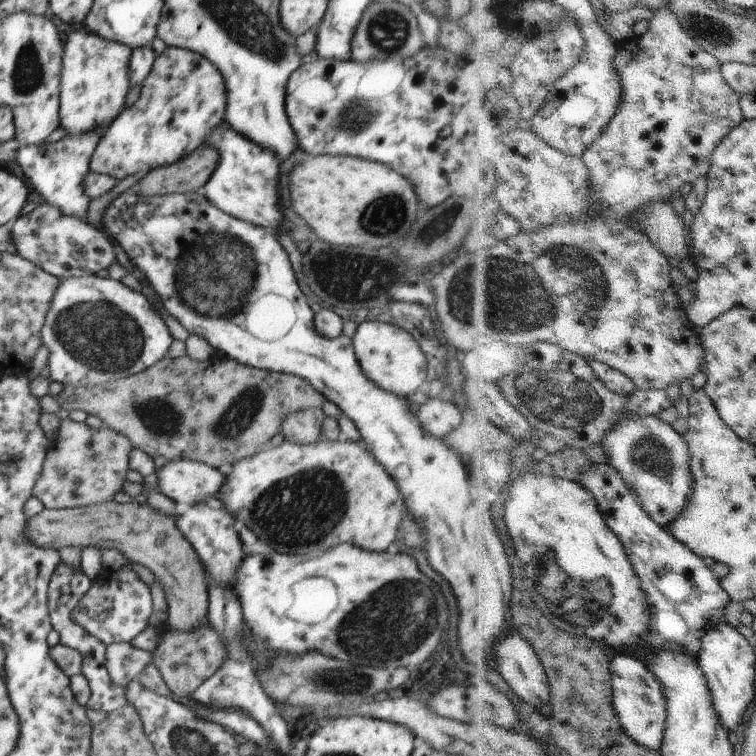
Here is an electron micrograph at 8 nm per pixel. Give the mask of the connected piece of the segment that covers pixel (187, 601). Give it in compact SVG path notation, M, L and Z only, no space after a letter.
M134 499L118 503L103 503L66 506L62 508L44 509L40 514L27 520L27 537L38 546L59 550L64 546L96 547L97 549L115 548L119 550L130 564L141 564L151 570L156 582L162 587L167 600L169 620L166 625L176 630L190 630L206 623L208 612L207 574L199 554L190 541L177 527L174 515L158 513L148 503L138 503Z

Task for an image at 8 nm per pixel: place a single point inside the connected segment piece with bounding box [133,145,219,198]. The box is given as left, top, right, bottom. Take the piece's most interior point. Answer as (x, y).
(191, 173)

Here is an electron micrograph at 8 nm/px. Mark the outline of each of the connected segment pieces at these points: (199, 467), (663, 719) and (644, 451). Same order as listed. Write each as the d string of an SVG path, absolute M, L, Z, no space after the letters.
M178 459L163 466L152 480L155 488L170 500L197 505L208 496L218 497L226 473L192 459Z
M618 655L613 660L613 683L615 706L626 732L643 745L661 750L667 731L669 717L668 697L657 674L646 662L636 658Z
M632 413L622 418L607 434L602 446L608 462L620 473L629 487L638 494L642 506L658 524L669 529L670 525L676 523L683 516L697 492L697 476L693 469L693 452L689 440L684 434L680 434L670 422L664 422L660 413L651 415Z

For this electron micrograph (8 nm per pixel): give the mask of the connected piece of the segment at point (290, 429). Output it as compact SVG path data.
M304 407L288 413L281 422L281 433L286 441L310 444L320 439L322 421L326 418L320 407Z

